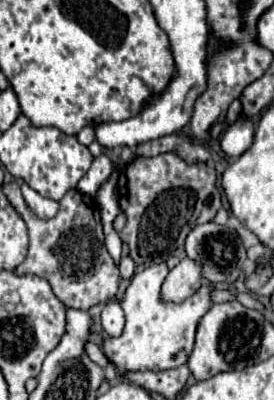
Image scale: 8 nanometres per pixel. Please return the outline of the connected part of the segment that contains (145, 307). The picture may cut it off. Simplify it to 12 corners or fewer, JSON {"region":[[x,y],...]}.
{"region":[[166,263],[130,279],[120,337],[106,337],[116,367],[164,371],[188,363],[214,287],[168,303]]}

